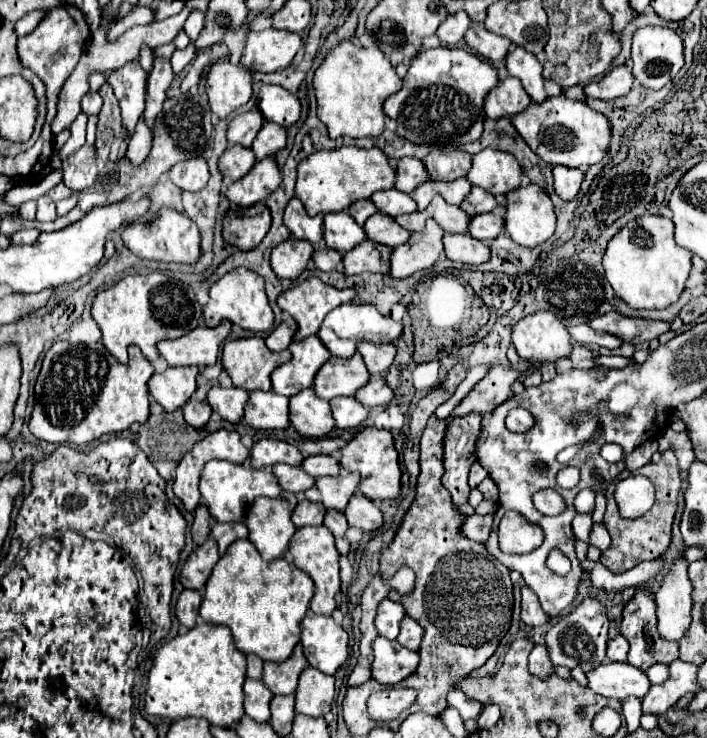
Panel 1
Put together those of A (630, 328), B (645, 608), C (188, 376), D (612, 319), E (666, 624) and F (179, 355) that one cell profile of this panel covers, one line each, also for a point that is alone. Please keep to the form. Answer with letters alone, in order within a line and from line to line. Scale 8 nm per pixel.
A D
B
C
E
F

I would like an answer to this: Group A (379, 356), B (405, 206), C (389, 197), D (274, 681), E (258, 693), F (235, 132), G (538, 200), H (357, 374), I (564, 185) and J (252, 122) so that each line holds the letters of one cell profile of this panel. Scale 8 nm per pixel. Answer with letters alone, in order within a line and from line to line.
A
B C
D
E
F J
G
H
I

